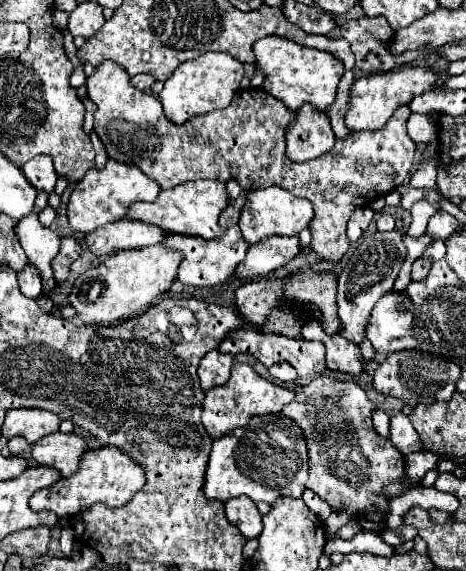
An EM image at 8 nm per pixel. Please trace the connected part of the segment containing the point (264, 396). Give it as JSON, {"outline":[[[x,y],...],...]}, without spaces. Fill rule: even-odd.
{"outline":[[[236,363],[232,367],[230,381],[224,387],[216,387],[216,389],[206,391],[206,399],[202,405],[204,407],[202,423],[208,429],[212,439],[220,439],[226,433],[230,433],[232,429],[248,425],[248,421],[254,415],[280,415],[284,405],[288,405],[288,401],[292,401],[292,399],[294,399],[294,391],[266,381],[250,365]]]}

